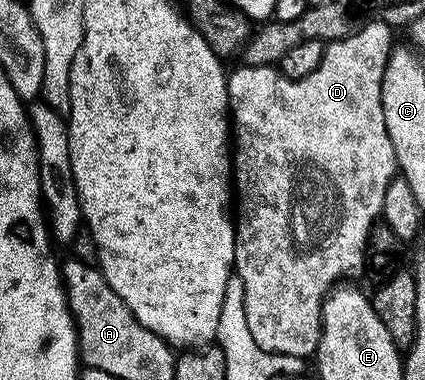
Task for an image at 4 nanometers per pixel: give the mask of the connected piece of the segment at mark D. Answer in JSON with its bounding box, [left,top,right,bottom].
[227,21,397,360]

